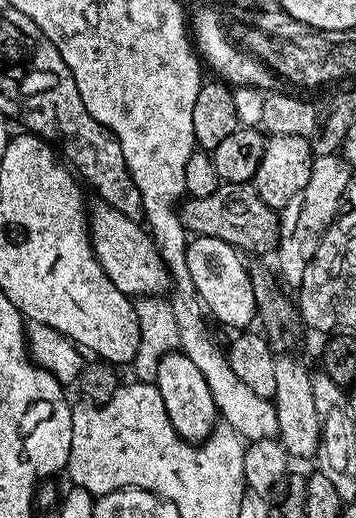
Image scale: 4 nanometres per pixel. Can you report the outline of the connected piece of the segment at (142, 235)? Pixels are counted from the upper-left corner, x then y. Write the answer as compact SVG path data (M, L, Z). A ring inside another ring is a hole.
M97 200L96 206L90 209L90 236L92 250L110 283L118 287L130 299L145 297L159 298L170 289L168 269L162 263L162 255L152 242L152 234L142 227L140 221L131 221L122 215L122 211L114 211L104 201Z

